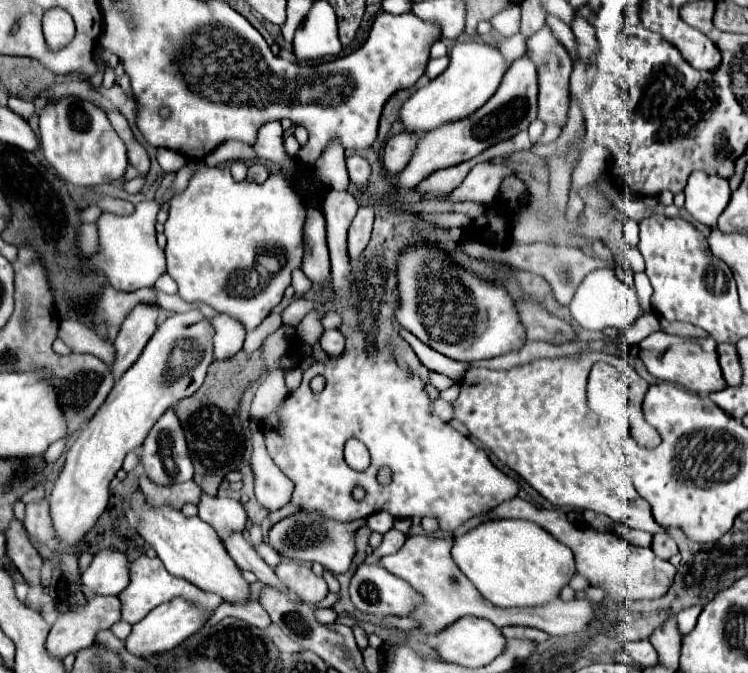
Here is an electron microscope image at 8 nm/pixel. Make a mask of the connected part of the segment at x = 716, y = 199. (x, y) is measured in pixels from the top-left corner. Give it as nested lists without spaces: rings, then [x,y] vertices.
[[[700,171],[688,177],[688,185],[684,189],[686,203],[684,209],[700,223],[714,227],[718,215],[728,207],[732,191],[728,181],[712,175],[704,175]]]

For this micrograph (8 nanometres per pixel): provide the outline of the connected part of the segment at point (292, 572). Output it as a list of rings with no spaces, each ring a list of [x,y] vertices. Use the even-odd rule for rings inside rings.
[[[282,561],[276,567],[276,575],[280,577],[280,581],[284,581],[284,585],[296,589],[296,593],[300,593],[306,603],[318,603],[328,595],[328,585],[324,577],[316,575],[308,565],[300,561]]]

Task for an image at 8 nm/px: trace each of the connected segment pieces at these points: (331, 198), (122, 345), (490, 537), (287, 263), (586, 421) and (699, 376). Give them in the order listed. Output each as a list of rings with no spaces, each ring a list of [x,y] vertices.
[[[328,189],[322,195],[322,213],[326,219],[326,239],[330,251],[330,265],[332,265],[332,281],[334,291],[344,303],[348,299],[348,253],[346,253],[346,231],[350,227],[352,215],[358,211],[358,203],[348,191]]]
[[[138,305],[132,309],[130,317],[126,317],[114,341],[114,363],[110,365],[114,379],[122,377],[122,373],[126,373],[126,369],[140,357],[142,349],[156,331],[156,317],[158,309],[152,305]]]
[[[494,519],[454,537],[452,559],[474,587],[498,607],[532,607],[550,601],[574,575],[572,551],[540,525],[524,519]]]
[[[188,161],[188,165],[194,169],[192,179],[186,187],[186,191],[182,191],[180,195],[172,197],[170,201],[170,211],[168,211],[168,221],[164,223],[164,235],[168,239],[168,243],[164,248],[166,256],[166,271],[168,275],[176,281],[178,285],[178,295],[186,301],[186,303],[206,303],[210,307],[214,307],[220,313],[226,313],[234,319],[238,319],[246,331],[254,331],[268,315],[270,311],[280,303],[284,289],[290,285],[290,273],[292,269],[300,267],[302,261],[302,225],[304,225],[304,203],[300,199],[300,195],[292,189],[292,185],[282,177],[282,175],[272,175],[268,177],[264,183],[250,183],[250,181],[234,181],[228,167],[208,167],[204,161]]]
[[[592,351],[578,361],[568,361],[564,357],[536,359],[528,365],[510,369],[510,371],[472,369],[472,373],[466,373],[464,381],[460,381],[462,391],[460,391],[460,397],[452,405],[454,405],[454,417],[468,427],[470,437],[478,439],[482,445],[486,445],[504,465],[508,465],[520,477],[524,477],[552,505],[592,509],[597,513],[608,515],[615,523],[622,523],[624,507],[633,509],[629,508],[630,503],[640,496],[632,479],[624,478],[624,475],[628,475],[628,467],[610,467],[608,465],[610,457],[620,457],[620,455],[612,455],[612,451],[602,441],[594,421],[588,417],[588,411],[586,411],[586,381],[588,381],[590,367],[598,361],[620,369],[620,373],[626,377],[628,407],[630,407],[630,435],[636,439],[636,443],[640,447],[654,449],[660,443],[660,435],[652,429],[652,425],[648,425],[644,421],[644,413],[642,413],[642,401],[644,401],[648,383],[628,365],[626,359],[610,355],[610,353]]]
[[[656,331],[640,341],[640,359],[654,377],[682,385],[684,389],[694,393],[706,395],[726,387],[726,379],[722,377],[722,369],[718,365],[716,341],[712,337],[694,339],[694,337],[678,337],[678,335],[668,335],[664,331]]]

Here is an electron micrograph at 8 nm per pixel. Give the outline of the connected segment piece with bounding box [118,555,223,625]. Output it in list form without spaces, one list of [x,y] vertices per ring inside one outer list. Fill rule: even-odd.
[[[142,555],[142,557],[138,557],[136,561],[130,563],[130,585],[118,595],[118,599],[122,603],[122,619],[128,621],[130,625],[134,625],[140,619],[144,619],[154,607],[158,607],[158,605],[162,605],[166,601],[172,601],[174,597],[186,599],[188,603],[192,603],[198,609],[201,608],[208,615],[223,602],[214,593],[204,593],[204,591],[196,589],[192,583],[170,575],[158,557],[156,559],[148,559],[146,555]]]

